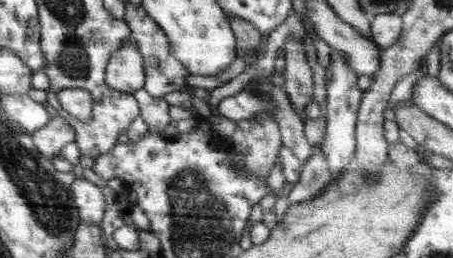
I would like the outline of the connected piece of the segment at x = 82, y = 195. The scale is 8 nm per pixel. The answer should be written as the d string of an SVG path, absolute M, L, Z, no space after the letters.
M77 178L71 188L79 212L79 221L100 225L105 211L105 198L102 189L87 179Z

